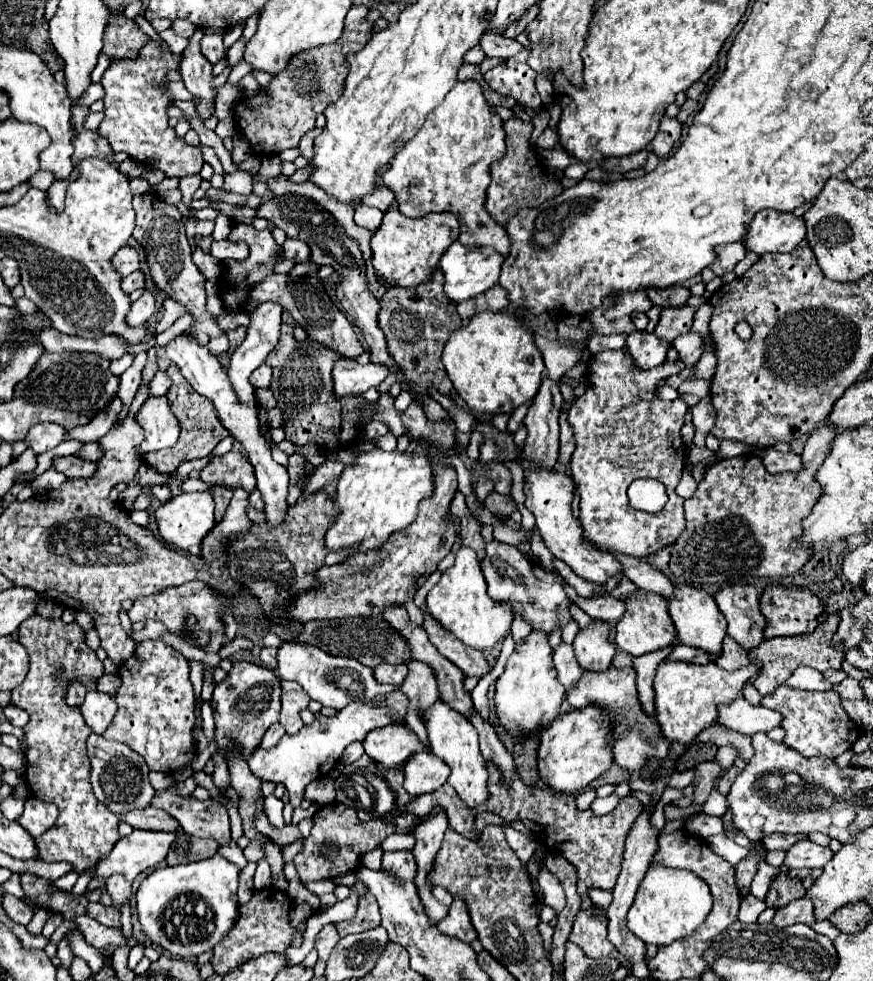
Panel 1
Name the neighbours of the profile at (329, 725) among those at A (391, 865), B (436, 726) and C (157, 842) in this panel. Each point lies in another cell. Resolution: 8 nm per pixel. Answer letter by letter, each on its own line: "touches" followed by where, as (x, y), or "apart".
A: apart
B: apart
C: apart

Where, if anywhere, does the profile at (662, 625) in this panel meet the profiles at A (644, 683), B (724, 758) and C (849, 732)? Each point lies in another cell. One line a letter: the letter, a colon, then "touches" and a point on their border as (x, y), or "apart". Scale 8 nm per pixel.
A: touches (652, 651)
B: apart
C: apart

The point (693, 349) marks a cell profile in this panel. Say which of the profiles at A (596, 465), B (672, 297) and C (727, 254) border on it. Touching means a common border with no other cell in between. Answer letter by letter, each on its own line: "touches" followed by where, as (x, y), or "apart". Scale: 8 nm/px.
A: touches (682, 367)
B: apart
C: apart

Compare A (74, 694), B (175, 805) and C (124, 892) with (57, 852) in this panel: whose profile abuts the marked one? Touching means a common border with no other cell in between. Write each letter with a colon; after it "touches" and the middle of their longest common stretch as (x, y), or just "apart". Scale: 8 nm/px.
A: touches (66, 689)
B: apart
C: apart

